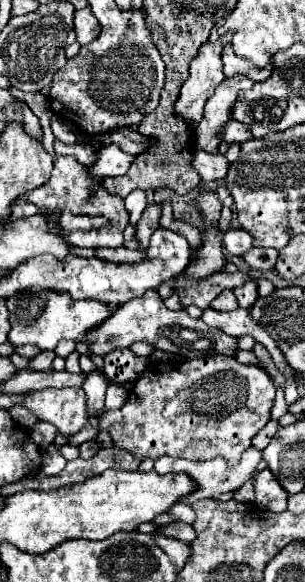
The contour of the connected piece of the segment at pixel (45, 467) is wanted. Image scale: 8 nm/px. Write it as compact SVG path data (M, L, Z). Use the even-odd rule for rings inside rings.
M50 445L44 453L42 453L42 473L56 477L60 475L60 471L66 467L66 459L58 453L58 449L54 445Z

